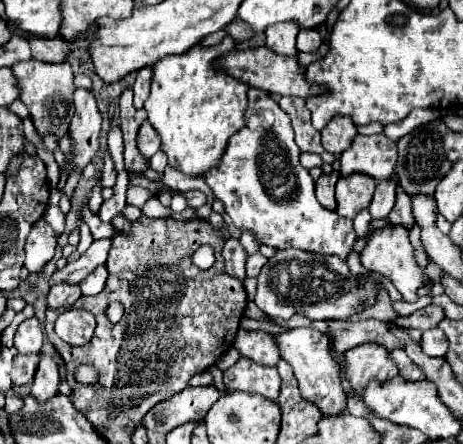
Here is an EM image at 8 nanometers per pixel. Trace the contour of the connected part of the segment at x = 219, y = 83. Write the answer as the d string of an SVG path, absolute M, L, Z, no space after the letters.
M224 37L220 45L216 47L198 47L194 45L190 51L182 55L168 55L160 59L154 65L154 77L152 77L152 91L150 97L144 103L144 109L148 111L148 121L156 129L156 133L162 139L162 151L168 157L168 165L188 177L200 177L212 167L220 163L220 159L226 153L228 139L238 133L244 127L244 111L246 111L246 91L248 85L240 79L234 79L218 69L212 67L212 61L226 51L234 49L236 43L230 37Z

